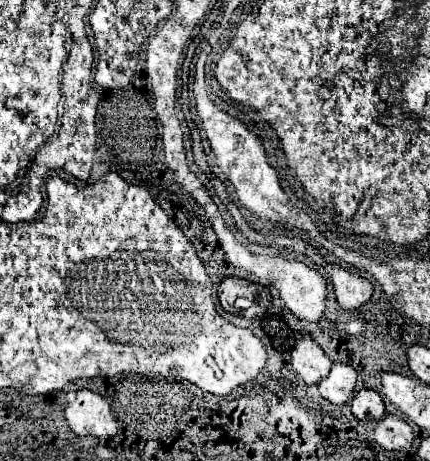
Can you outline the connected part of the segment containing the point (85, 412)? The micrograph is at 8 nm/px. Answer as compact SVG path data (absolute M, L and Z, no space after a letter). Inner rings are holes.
M80 389L76 393L74 401L66 405L64 417L76 435L94 435L100 439L108 439L118 431L108 401L88 389Z

